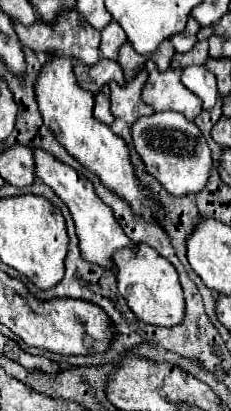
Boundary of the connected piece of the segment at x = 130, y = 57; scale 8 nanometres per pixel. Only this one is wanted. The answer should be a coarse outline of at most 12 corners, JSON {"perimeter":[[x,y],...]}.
{"perimeter":[[125,43],[117,61],[125,81],[133,81],[147,57],[137,55],[131,43]]}

